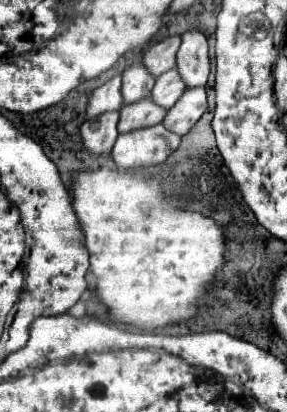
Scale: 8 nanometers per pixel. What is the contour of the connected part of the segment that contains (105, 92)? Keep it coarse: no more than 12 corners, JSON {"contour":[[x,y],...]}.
{"contour":[[114,75],[94,89],[88,117],[124,105],[122,75]]}

